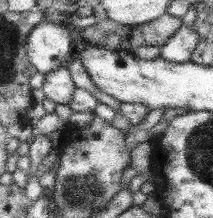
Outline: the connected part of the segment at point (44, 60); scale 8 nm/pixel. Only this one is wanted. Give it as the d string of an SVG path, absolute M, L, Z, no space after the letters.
M42 21L32 29L28 43L32 64L44 75L67 66L67 57L72 50L72 34L66 23Z

